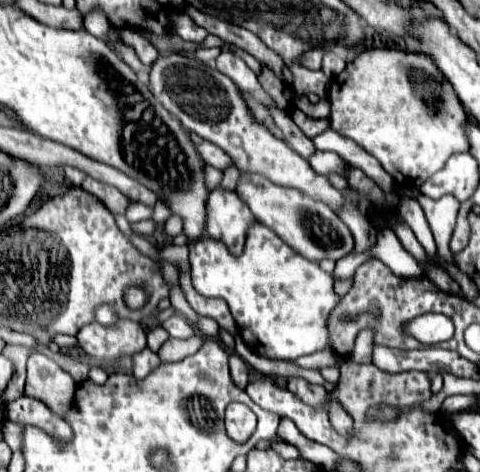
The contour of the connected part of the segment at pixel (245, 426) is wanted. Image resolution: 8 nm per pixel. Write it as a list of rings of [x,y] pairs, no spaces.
[[[232,403],[226,409],[226,431],[234,441],[246,441],[256,425],[256,417],[244,403]]]

